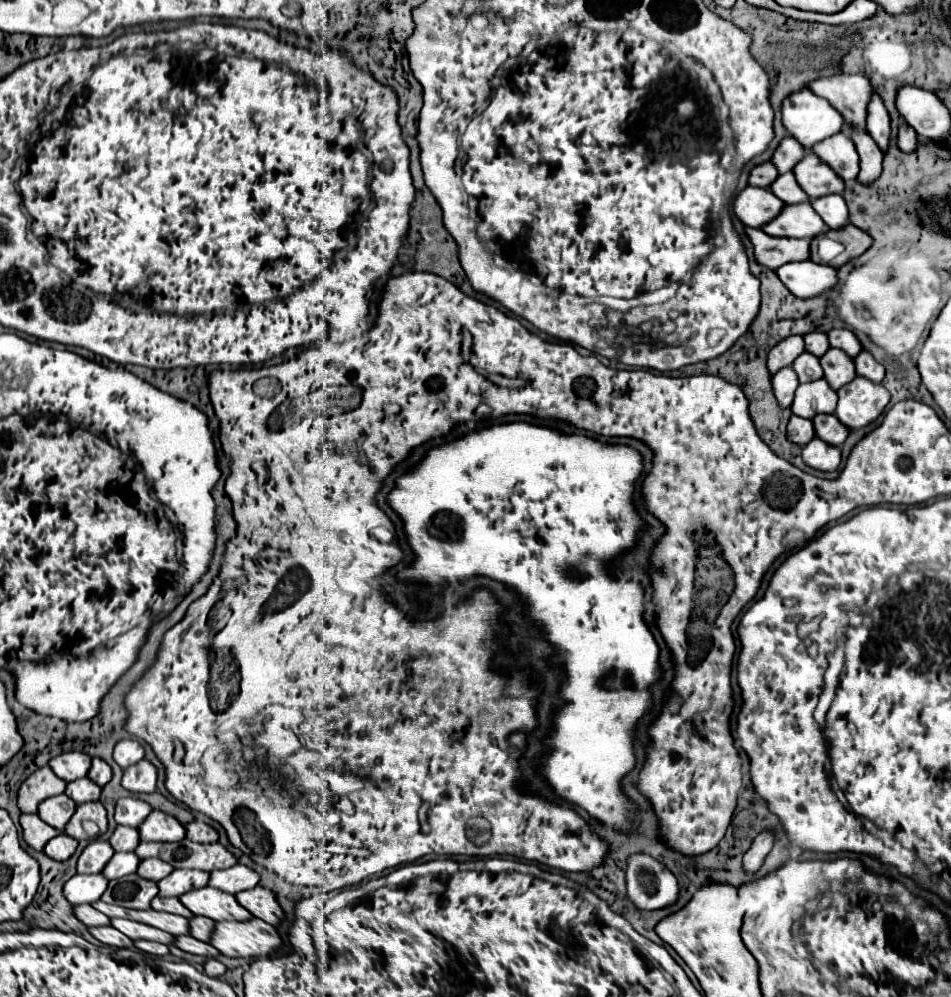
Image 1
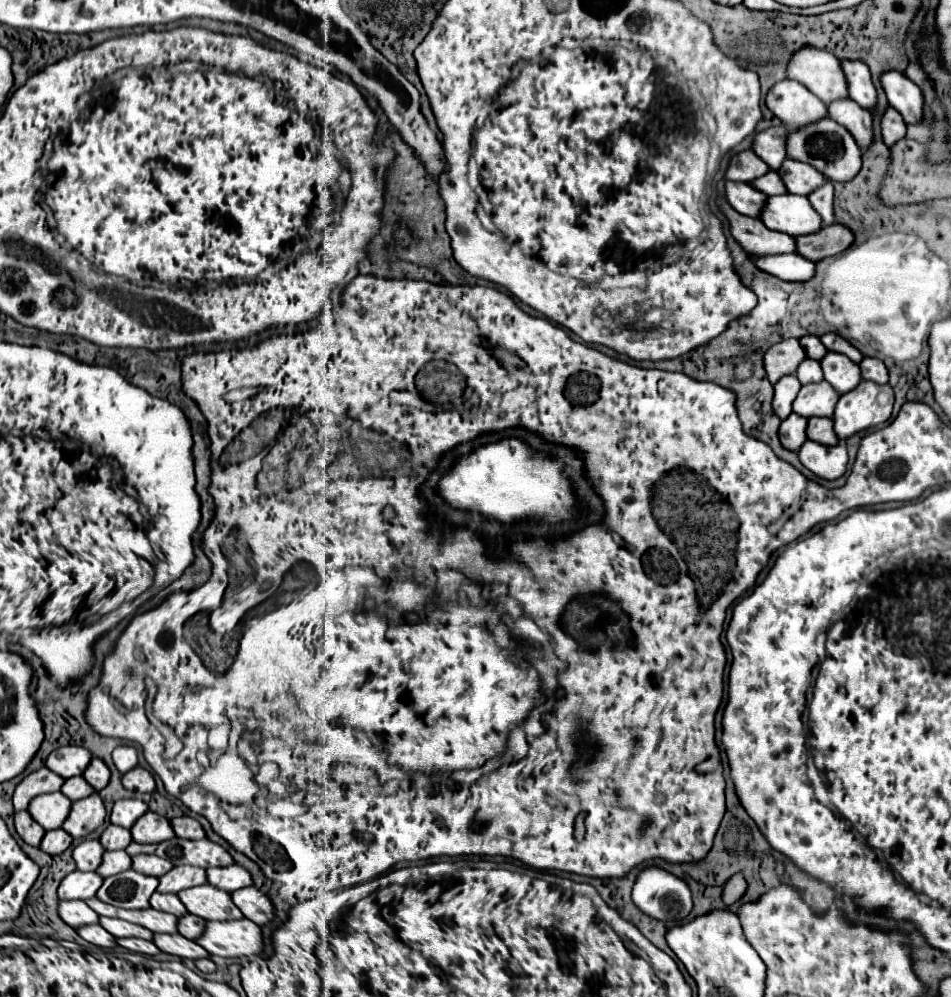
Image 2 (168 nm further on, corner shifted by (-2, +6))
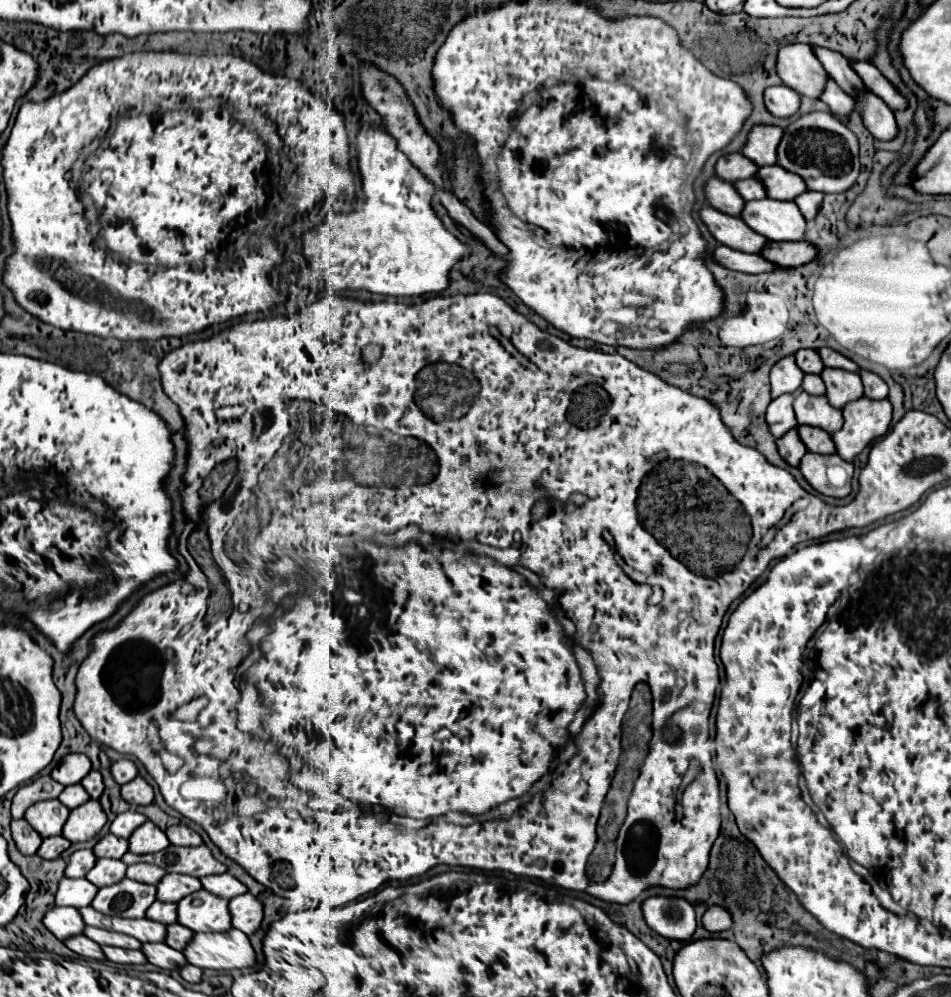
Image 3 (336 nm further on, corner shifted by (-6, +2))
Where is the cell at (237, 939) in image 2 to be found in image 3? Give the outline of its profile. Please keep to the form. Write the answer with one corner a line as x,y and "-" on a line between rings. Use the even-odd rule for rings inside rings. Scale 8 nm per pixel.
236,928
224,934
194,934
184,948
184,958
202,970
242,970
256,964
248,936

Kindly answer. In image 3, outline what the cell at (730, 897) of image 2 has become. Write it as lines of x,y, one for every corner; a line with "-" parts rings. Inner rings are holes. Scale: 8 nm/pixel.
710,906
706,910
706,914
702,916
702,926
716,934
716,932
722,932
722,930
730,930
732,926
732,918
728,918
728,912
726,910
720,910
718,906

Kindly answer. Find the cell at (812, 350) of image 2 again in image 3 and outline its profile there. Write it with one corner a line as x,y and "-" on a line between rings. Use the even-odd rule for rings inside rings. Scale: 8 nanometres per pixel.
798,350
796,364
804,374
820,374
824,370
824,364
820,362
820,356
816,350

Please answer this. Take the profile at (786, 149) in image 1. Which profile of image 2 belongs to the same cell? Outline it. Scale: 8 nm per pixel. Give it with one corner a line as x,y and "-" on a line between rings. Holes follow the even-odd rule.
776,126
776,128
768,128
764,132
758,132
754,138
754,152
772,170
778,170
780,164
788,158
786,138
788,138
788,130
784,126

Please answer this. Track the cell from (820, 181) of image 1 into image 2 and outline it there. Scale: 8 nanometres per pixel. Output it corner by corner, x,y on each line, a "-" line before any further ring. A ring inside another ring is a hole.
792,158
784,160
784,164
780,166
778,172
784,178
784,184
788,186
788,190
792,194
808,196
810,192
820,188
824,182
828,182
828,178
824,174
820,174
814,166
808,166
804,162
798,162

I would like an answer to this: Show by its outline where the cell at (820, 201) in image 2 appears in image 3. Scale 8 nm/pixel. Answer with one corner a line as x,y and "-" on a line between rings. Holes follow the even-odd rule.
804,192
794,202
800,208
800,212
804,214
804,218
810,222
812,218
816,218
820,204
822,204
822,198
824,198
824,194
820,194
820,192

